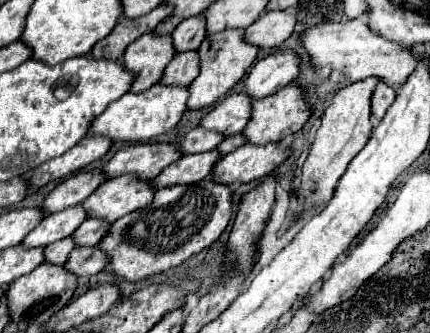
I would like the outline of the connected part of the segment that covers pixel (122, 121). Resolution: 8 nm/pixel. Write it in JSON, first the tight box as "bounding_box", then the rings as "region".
{"bounding_box":[89,84,189,142],"region":[[[155,84],[143,94],[127,92],[119,100],[111,102],[111,106],[107,106],[107,110],[91,122],[89,134],[93,136],[103,134],[103,136],[113,138],[113,142],[119,142],[119,140],[121,142],[149,142],[155,136],[165,134],[177,126],[177,122],[187,112],[187,98],[189,98],[189,88],[165,86],[165,84]]]}

